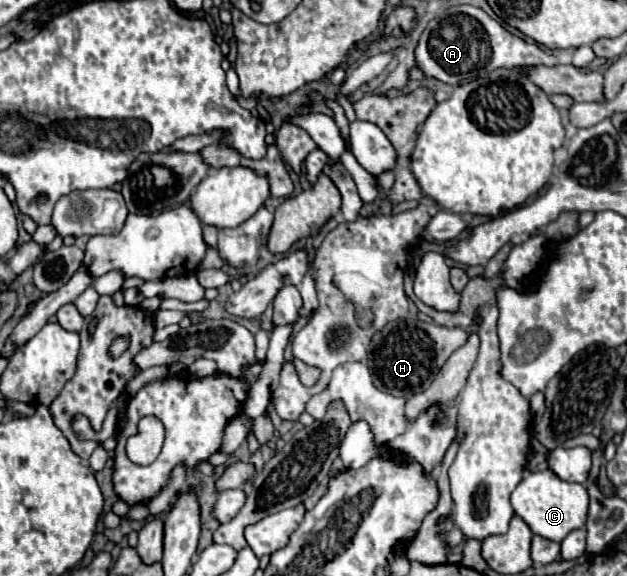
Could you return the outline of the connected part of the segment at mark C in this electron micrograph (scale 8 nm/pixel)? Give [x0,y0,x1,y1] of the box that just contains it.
[510,470,588,542]

